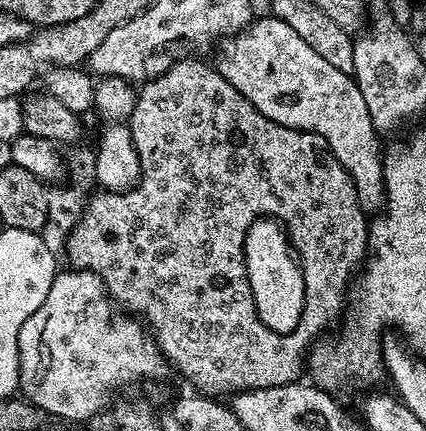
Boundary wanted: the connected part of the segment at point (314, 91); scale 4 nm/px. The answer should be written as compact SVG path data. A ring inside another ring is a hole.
M271 17L253 18L244 30L237 35L230 35L219 44L220 52L216 55L214 66L258 113L270 117L270 121L278 121L278 125L309 131L328 142L328 148L338 157L342 169L350 173L358 193L358 205L366 213L376 213L383 208L386 202L386 188L384 186L384 161L382 146L376 141L378 132L370 121L370 109L366 109L366 100L362 97L362 89L358 89L352 75L342 73L342 69L334 69L330 61L325 61L320 54L314 53L286 21Z

